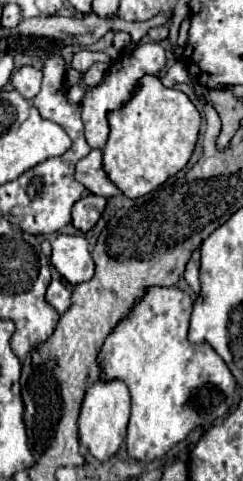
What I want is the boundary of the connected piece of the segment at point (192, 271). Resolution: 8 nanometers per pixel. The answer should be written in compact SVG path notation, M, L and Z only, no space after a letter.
M194 250L194 252L192 252L192 258L190 258L188 266L186 266L186 274L184 274L184 278L186 278L186 282L190 284L190 288L192 288L196 294L200 292L198 272L200 272L200 250Z

